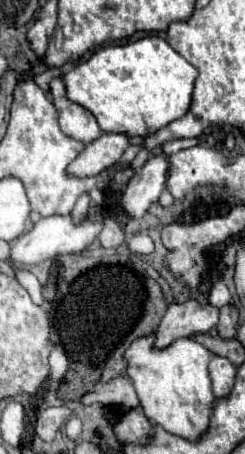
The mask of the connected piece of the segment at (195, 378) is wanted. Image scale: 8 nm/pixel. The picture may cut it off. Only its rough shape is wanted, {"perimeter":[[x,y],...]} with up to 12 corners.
{"perimeter":[[189,337],[123,353],[149,421],[179,437],[209,425],[211,351]]}

